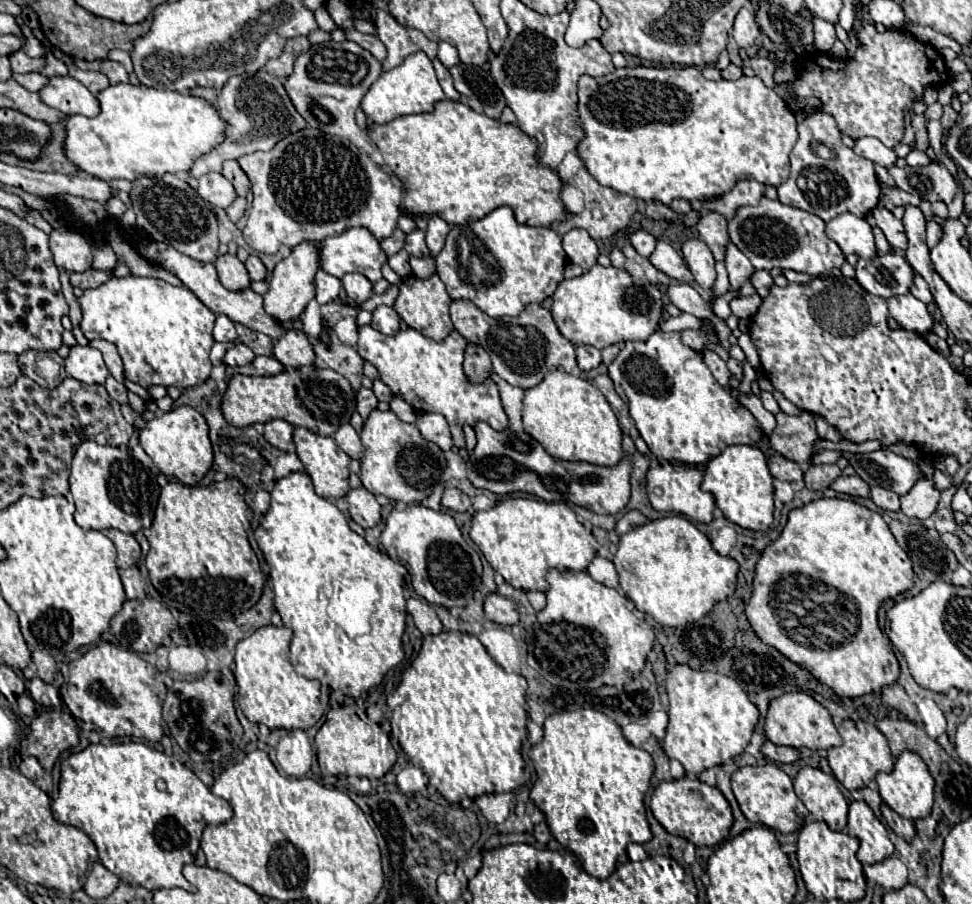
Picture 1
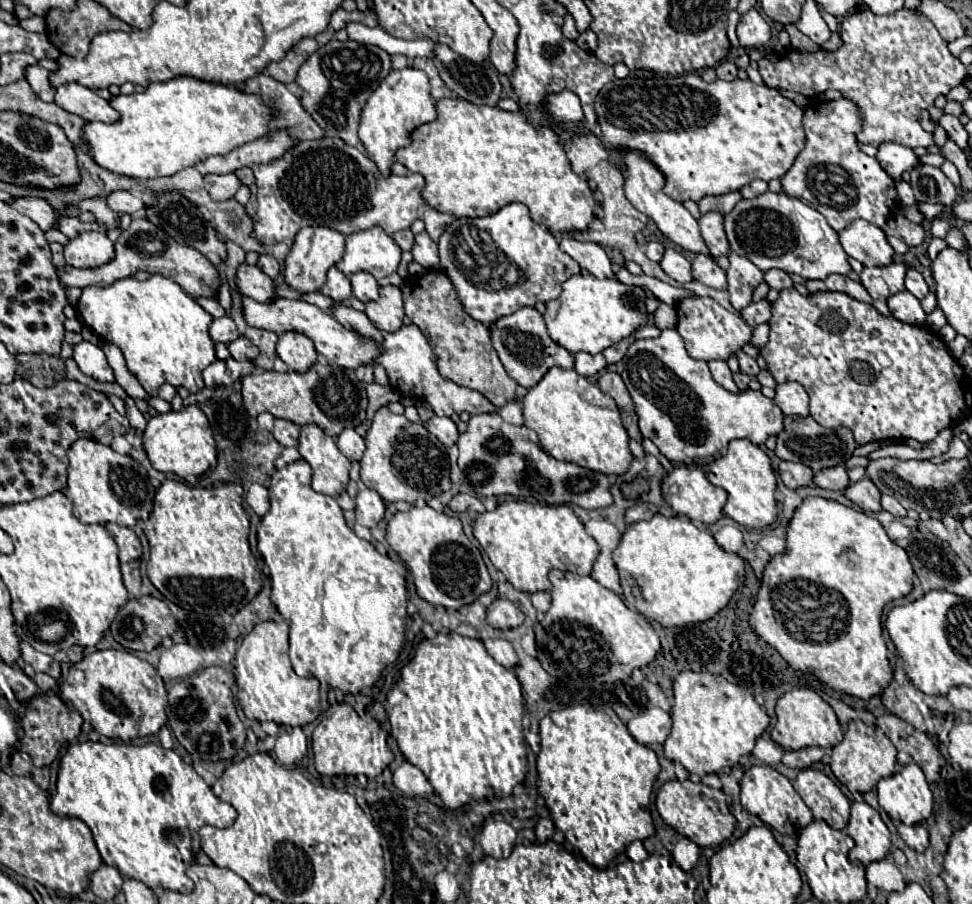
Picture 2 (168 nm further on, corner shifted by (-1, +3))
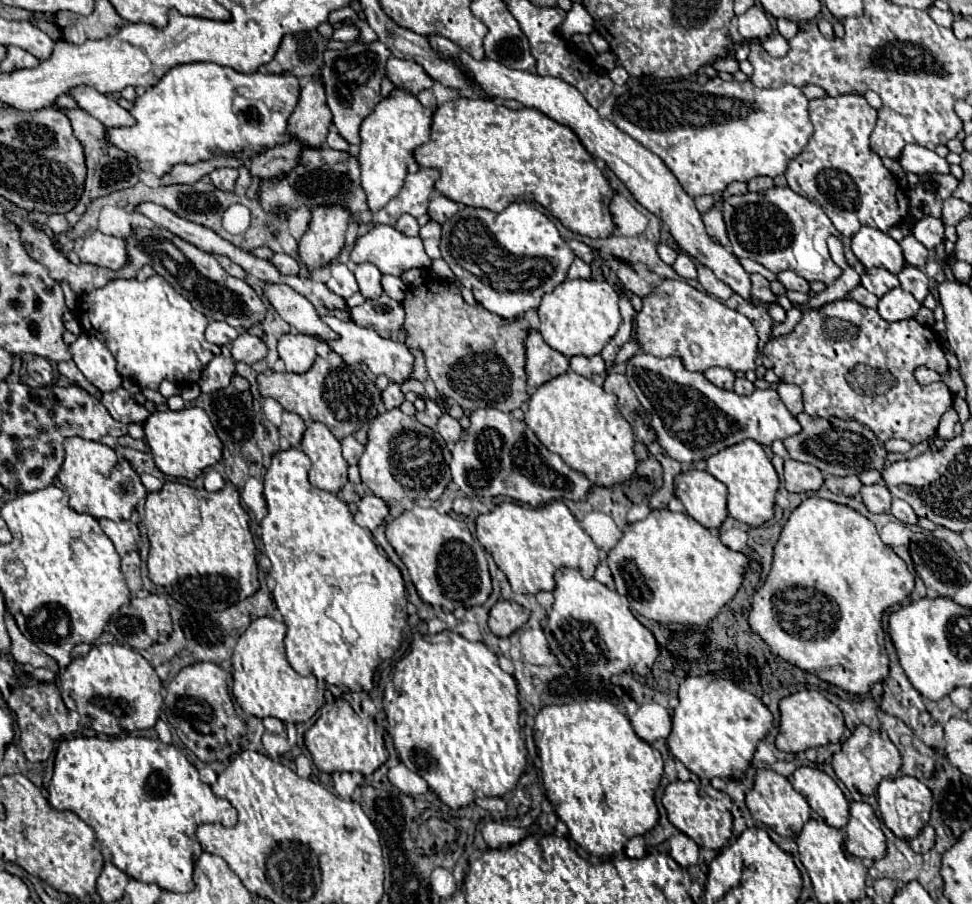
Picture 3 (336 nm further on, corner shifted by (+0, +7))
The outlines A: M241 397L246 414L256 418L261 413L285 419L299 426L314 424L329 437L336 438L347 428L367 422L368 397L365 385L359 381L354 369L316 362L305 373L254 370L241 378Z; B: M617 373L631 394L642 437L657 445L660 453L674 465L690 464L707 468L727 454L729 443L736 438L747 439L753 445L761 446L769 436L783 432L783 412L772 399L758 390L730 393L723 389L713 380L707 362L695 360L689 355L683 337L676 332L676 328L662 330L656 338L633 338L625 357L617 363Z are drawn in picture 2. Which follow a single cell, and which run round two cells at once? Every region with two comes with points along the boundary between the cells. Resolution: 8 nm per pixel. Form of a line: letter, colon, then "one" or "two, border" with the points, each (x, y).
A: one
B: one

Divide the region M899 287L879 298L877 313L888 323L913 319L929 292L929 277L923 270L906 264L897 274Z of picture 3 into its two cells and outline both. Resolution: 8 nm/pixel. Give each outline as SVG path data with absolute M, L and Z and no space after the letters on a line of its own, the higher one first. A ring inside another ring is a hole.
M906 264L897 276L902 290L911 293L918 303L923 303L929 292L929 277L923 270Z
M894 287L890 289L882 298L879 298L877 313L888 323L913 319L918 313L921 304L914 299L911 293Z

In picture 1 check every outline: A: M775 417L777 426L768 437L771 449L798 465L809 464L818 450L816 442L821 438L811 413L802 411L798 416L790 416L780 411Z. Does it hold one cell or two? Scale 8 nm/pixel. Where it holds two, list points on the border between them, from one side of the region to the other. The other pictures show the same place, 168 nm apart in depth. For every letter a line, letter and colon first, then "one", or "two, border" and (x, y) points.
A: one

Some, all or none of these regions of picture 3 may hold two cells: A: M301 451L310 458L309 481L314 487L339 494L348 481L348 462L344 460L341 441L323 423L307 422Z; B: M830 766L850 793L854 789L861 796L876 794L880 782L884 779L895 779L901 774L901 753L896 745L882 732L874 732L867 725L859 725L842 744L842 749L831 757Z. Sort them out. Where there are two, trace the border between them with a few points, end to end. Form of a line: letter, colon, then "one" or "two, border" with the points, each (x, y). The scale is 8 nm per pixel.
A: one
B: one

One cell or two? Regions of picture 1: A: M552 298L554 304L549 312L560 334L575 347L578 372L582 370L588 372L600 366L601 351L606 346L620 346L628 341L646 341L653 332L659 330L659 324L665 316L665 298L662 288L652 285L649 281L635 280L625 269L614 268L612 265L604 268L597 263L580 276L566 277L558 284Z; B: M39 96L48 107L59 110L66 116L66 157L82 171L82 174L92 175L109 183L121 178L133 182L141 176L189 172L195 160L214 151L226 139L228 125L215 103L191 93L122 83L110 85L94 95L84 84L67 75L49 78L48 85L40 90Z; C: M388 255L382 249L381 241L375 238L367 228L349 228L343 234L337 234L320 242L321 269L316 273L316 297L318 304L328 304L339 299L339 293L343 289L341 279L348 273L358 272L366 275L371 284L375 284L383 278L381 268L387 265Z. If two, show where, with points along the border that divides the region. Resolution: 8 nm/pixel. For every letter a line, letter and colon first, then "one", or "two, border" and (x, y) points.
A: two, border (575, 347), (586, 344), (593, 345), (601, 350)
B: two, border (97, 95), (100, 111), (94, 117), (79, 114), (72, 114), (66, 117)
C: two, border (320, 269), (330, 273), (340, 279)

